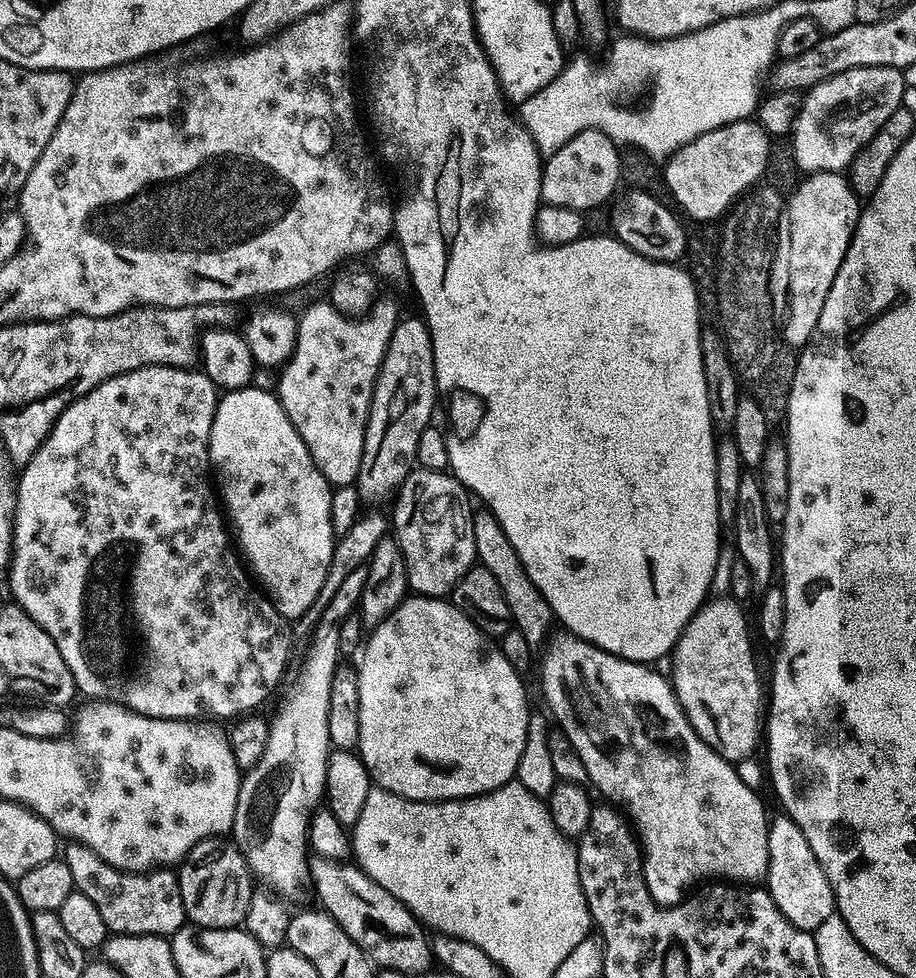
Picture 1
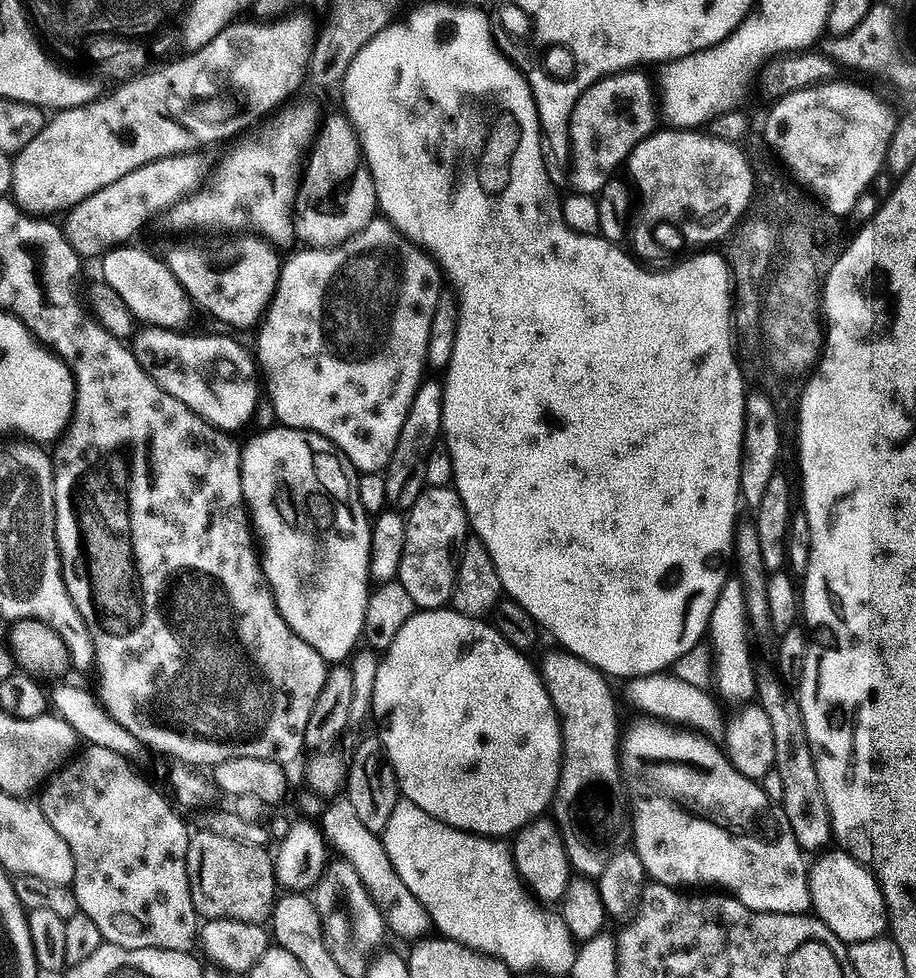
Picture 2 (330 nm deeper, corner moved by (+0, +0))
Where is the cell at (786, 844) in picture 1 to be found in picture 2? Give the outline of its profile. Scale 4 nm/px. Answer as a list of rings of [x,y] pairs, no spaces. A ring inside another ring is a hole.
[[[821,851],[811,861],[808,869],[811,911],[815,918],[834,930],[836,937],[849,946],[885,935],[888,928],[888,908],[884,905],[884,895],[876,877],[849,852],[832,851]]]

